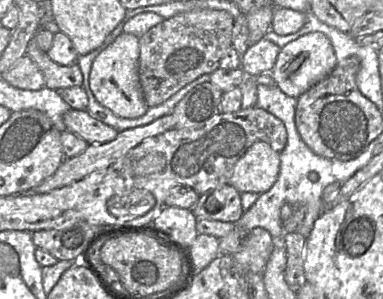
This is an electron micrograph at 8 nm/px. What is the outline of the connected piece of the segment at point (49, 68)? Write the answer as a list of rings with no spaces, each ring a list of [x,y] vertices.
[[[32,37],[27,45],[26,54],[36,63],[41,70],[45,87],[52,90],[82,86],[83,75],[77,63],[62,66],[52,61],[46,52],[42,51]]]

